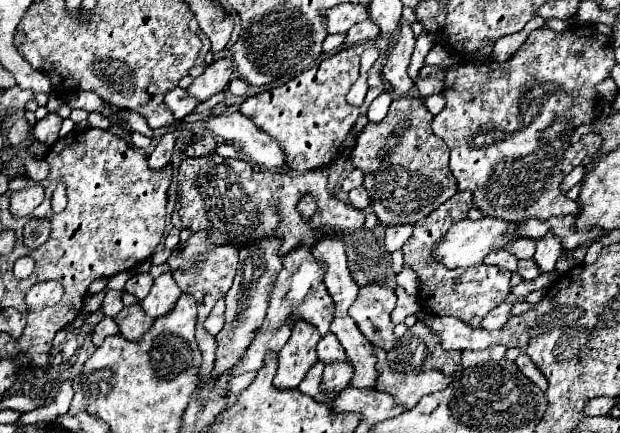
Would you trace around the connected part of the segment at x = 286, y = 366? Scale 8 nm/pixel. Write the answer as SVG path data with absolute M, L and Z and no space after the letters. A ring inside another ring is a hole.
M297 322L291 330L291 338L277 356L277 374L273 386L279 390L297 388L311 366L317 364L317 342L321 334L307 322Z

